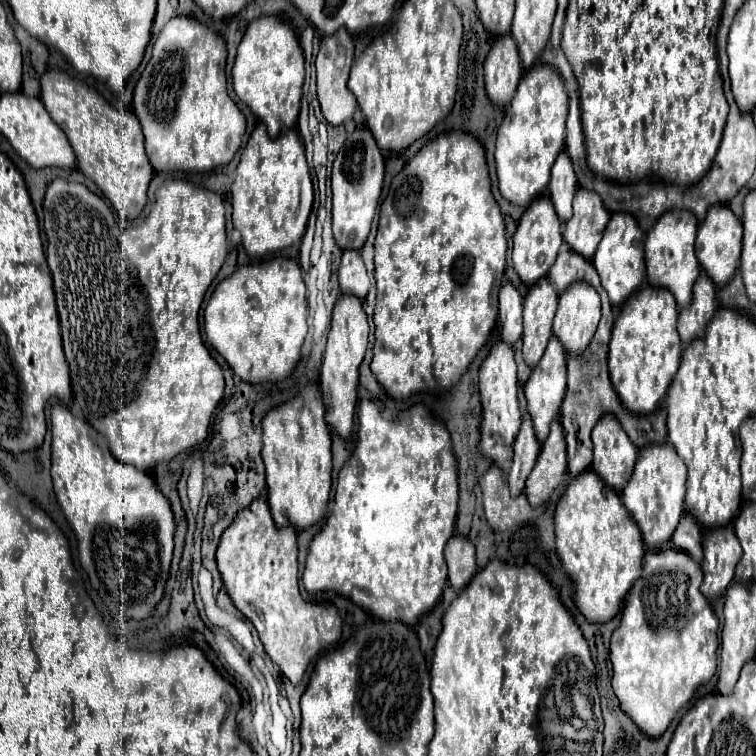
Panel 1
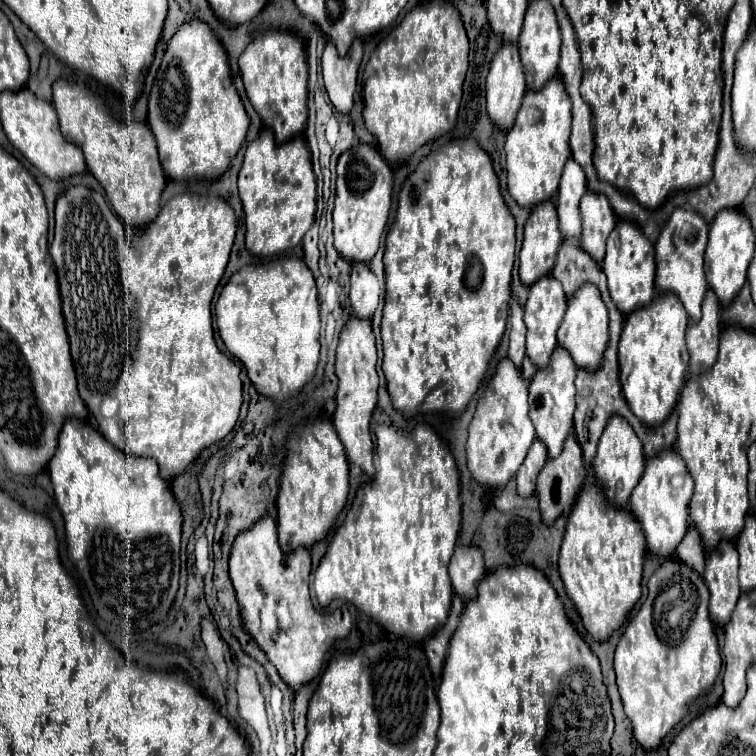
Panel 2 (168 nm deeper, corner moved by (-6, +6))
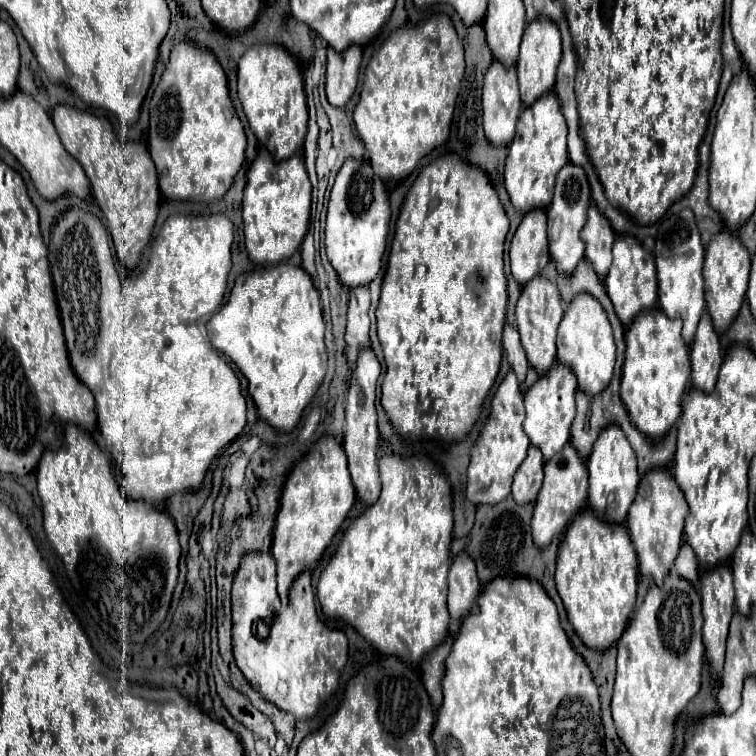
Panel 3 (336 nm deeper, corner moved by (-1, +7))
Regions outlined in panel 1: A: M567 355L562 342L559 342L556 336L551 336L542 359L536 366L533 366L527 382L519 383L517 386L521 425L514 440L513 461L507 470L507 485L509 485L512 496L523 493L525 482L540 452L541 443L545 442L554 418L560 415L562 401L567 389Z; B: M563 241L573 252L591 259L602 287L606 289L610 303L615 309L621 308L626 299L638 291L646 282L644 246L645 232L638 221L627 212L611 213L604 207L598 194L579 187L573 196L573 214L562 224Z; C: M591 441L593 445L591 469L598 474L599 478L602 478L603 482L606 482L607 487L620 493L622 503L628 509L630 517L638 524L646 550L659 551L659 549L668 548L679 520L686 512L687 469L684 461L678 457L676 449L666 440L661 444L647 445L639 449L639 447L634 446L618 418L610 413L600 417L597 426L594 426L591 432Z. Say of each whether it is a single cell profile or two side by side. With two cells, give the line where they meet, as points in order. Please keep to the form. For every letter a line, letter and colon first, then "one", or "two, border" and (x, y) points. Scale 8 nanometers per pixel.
A: two, border (523, 383), (526, 408), (533, 431), (540, 443)
B: two, border (611, 213), (601, 236), (592, 259)
C: two, border (639, 449), (632, 473), (620, 490), (620, 493)

